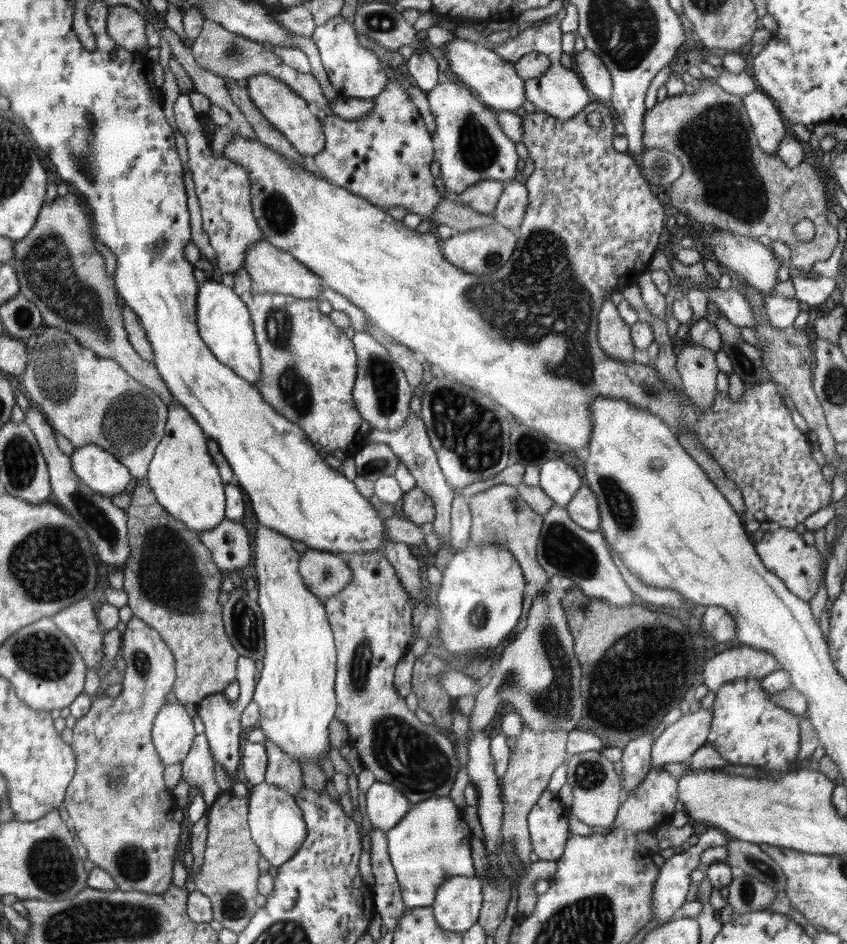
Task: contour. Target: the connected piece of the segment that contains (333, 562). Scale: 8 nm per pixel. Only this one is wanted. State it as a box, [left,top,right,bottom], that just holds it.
[298,548,352,602]

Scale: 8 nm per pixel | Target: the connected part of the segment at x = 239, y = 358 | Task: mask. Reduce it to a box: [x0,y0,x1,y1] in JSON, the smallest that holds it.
[197,280,261,385]

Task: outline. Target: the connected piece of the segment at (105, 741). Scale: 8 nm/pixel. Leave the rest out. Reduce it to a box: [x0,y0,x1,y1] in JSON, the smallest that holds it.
[62,616,187,894]

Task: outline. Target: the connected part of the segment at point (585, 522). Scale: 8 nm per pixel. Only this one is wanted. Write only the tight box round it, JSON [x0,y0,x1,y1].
[565,486,600,531]

